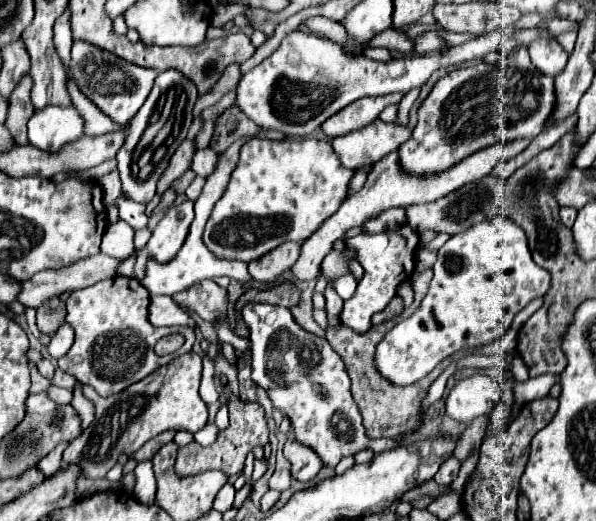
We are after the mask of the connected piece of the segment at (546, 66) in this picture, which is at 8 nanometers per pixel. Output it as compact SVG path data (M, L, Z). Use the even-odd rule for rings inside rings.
M536 41L528 47L530 59L532 63L548 77L556 77L560 75L560 71L564 69L568 55L562 49L562 45L558 41Z

